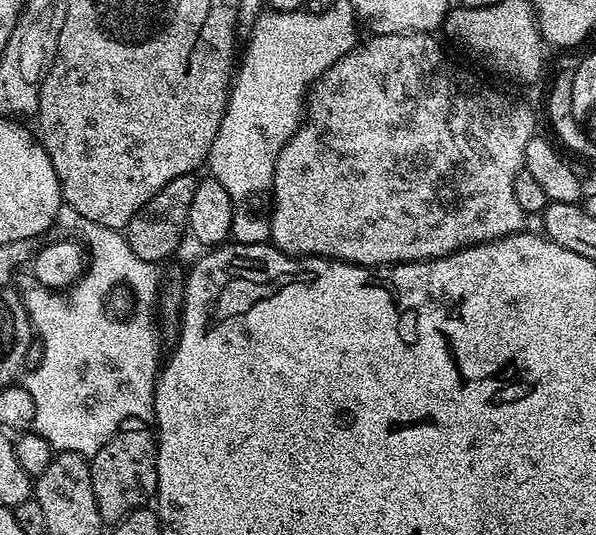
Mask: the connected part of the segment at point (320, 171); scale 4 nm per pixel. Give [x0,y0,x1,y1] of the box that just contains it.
[268,33,535,267]

